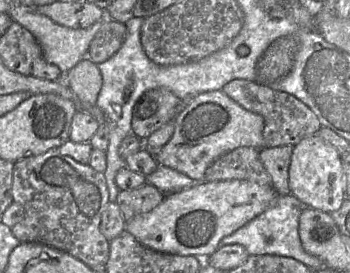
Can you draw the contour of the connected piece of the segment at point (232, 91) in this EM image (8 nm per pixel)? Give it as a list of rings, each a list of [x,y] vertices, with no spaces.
[[[245,79],[232,80],[224,85],[221,90],[244,109],[264,118],[263,139],[265,148],[295,146],[303,139],[316,135],[322,127],[315,113],[289,93],[276,91],[256,81]]]

